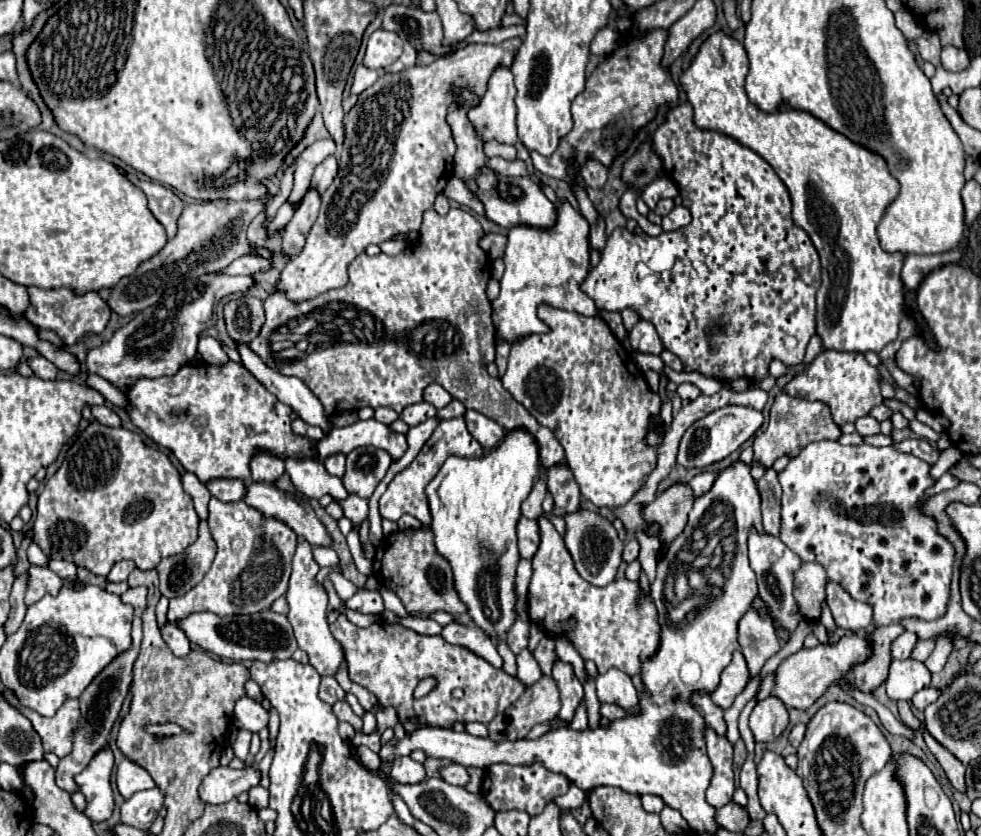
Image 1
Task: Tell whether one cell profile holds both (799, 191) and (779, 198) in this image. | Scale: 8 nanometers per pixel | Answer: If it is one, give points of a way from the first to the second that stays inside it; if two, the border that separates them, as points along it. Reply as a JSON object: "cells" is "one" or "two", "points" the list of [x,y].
{"cells":"two","points":[[766,161],[776,171],[776,174],[780,176],[786,188],[788,188],[791,198],[792,220],[806,231]]}

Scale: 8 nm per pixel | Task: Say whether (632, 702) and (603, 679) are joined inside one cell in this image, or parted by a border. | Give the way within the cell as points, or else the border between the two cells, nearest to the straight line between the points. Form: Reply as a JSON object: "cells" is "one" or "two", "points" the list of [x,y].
{"cells":"one","points":[[628,699]]}

